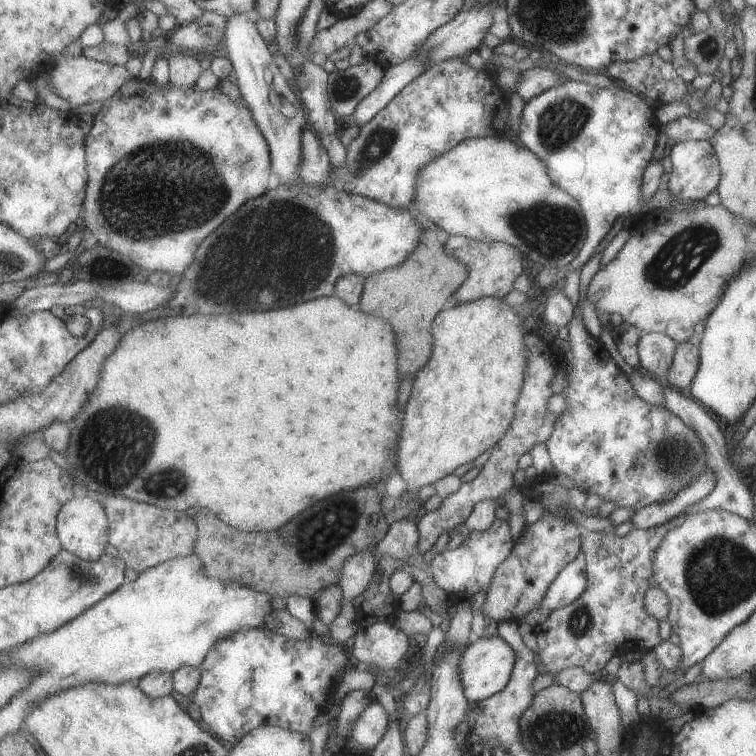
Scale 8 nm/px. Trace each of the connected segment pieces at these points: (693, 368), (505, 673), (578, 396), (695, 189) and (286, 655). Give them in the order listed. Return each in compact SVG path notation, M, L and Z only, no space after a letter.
M689 342L678 343L668 372L667 384L679 391L690 388L699 367L699 349Z
M504 637L477 638L466 650L460 670L466 694L471 701L483 701L506 690L516 670L518 652Z
M580 306L574 308L574 316L566 328L570 343L566 353L566 370L570 381L563 393L568 408L560 415L556 432L546 443L554 468L562 476L574 480L577 488L616 504L618 509L639 511L650 504L660 504L674 498L708 470L709 464L700 437L671 410L648 404L636 394L629 378L610 357L602 341L596 340L587 331Z
M688 140L668 146L667 153L672 161L672 172L667 184L670 192L682 200L704 201L705 198L717 190L721 179L719 160L710 141Z
M266 625L244 628L234 636L220 640L210 650L204 664L201 664L202 680L194 694L194 701L201 709L203 720L226 742L240 744L246 735L266 725L280 726L310 734L316 728L317 718L329 712L329 699L340 684L337 678L344 678L345 672L354 667L356 661L344 644L324 636L312 636L308 640L296 640L278 634Z

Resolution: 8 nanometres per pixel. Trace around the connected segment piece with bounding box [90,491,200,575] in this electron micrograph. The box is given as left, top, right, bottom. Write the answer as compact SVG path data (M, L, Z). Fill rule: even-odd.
M90 492L100 499L109 512L111 522L111 544L119 551L129 568L140 575L151 568L161 566L173 558L194 554L200 536L200 526L186 512L166 510L158 505L144 502L132 502L126 497L114 494Z

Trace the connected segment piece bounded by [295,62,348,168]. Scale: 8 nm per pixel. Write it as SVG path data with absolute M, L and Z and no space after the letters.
M306 62L295 80L300 84L301 99L309 111L309 121L324 144L329 148L335 166L344 166L348 158L348 146L338 136L338 118L340 117L330 100L331 73L323 65Z

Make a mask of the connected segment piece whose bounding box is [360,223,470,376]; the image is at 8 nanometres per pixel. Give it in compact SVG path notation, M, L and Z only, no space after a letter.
M428 223L422 234L422 242L412 256L390 270L374 273L367 277L361 310L368 314L382 316L392 322L398 336L402 360L400 372L406 376L414 376L420 368L424 368L433 358L436 344L434 323L454 301L457 290L460 290L468 278L470 268L464 260L454 258L446 250L447 242L440 238L440 226Z

